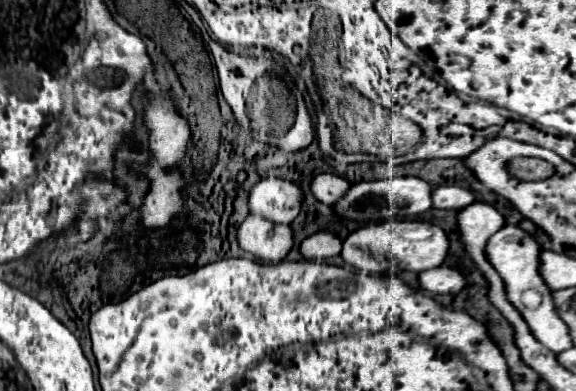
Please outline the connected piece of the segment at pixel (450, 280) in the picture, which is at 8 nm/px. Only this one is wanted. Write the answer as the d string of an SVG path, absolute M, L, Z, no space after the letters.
M438 266L438 268L430 268L422 274L418 274L418 282L420 288L432 296L440 296L440 294L456 294L466 286L464 276L448 266Z

